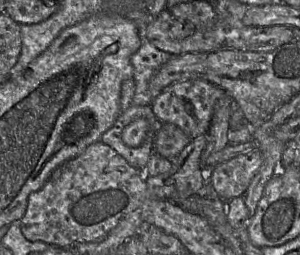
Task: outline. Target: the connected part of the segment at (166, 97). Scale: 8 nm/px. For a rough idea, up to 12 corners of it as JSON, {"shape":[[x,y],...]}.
{"shape":[[202,79],[164,88],[150,107],[192,140],[224,91]]}

